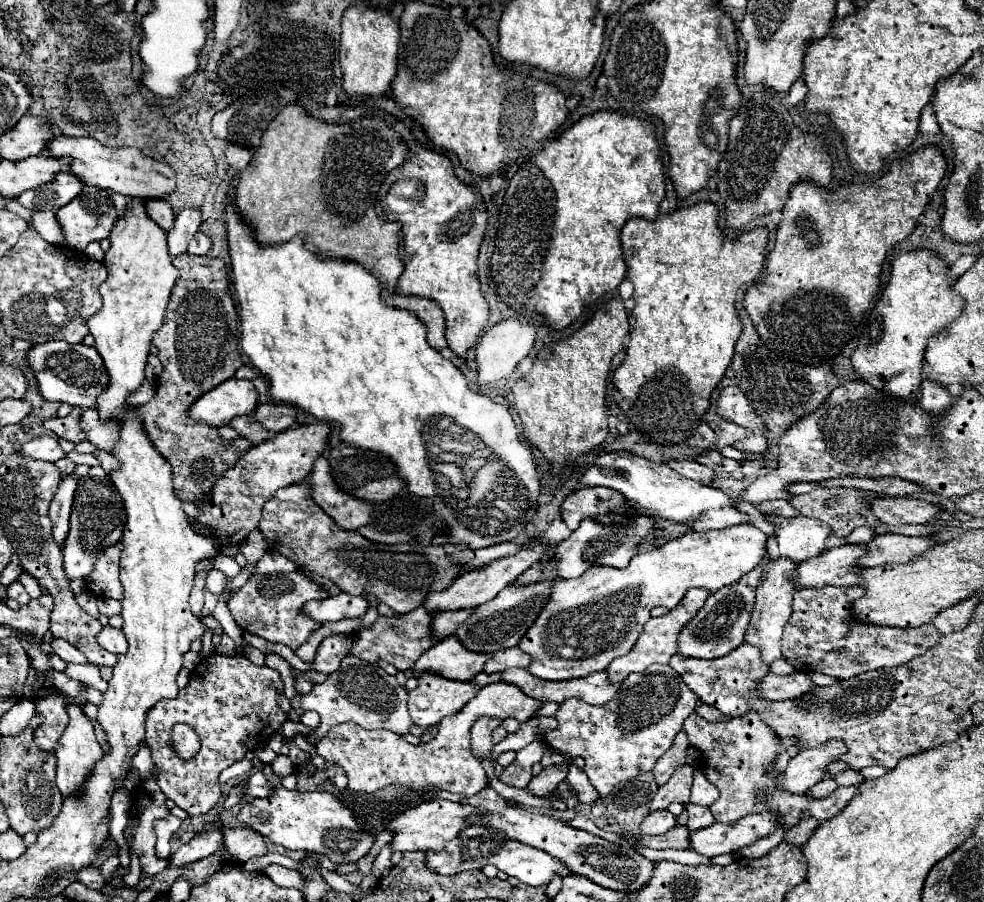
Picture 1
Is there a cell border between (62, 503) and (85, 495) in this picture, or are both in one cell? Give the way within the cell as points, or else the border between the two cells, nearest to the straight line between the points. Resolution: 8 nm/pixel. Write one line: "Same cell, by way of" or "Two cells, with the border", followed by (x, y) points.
Two cells, with the border (64, 544), (65, 538), (68, 536), (69, 520), (71, 517), (73, 500), (75, 497), (75, 492), (77, 489), (79, 478)

